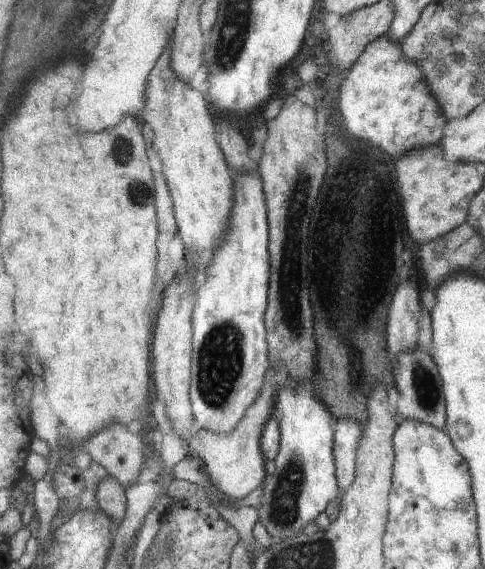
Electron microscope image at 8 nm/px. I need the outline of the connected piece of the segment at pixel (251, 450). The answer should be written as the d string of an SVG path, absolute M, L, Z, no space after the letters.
M270 364L256 400L248 406L244 416L238 421L232 432L216 434L201 428L197 434L188 440L189 454L198 460L201 470L208 476L211 484L214 484L220 494L234 497L236 500L245 497L261 486L267 474L259 440L263 426L274 411L272 392L276 392L276 390L268 381L269 368Z

